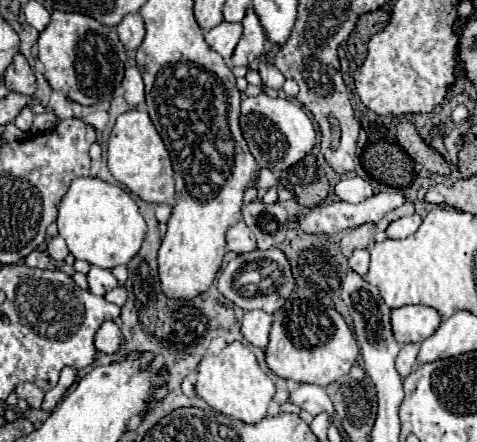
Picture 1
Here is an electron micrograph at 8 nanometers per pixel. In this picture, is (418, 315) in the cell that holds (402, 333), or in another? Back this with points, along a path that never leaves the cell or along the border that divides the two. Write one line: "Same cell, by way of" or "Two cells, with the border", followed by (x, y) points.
Same cell, by way of (409, 325)

